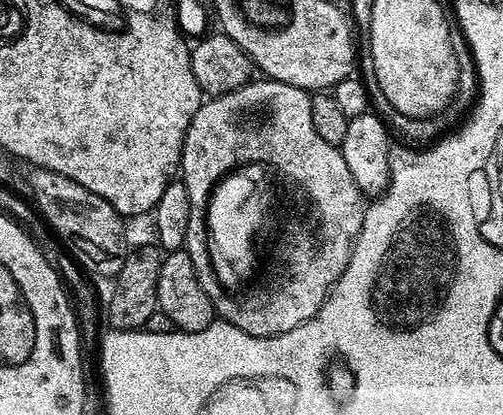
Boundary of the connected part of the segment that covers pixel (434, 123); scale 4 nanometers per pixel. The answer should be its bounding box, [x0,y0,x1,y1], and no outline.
[361,21,479,144]

